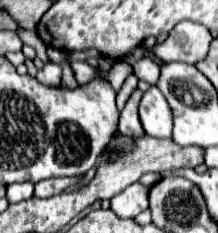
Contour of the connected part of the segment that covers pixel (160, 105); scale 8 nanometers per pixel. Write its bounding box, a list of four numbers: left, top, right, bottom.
[138,86,172,138]

